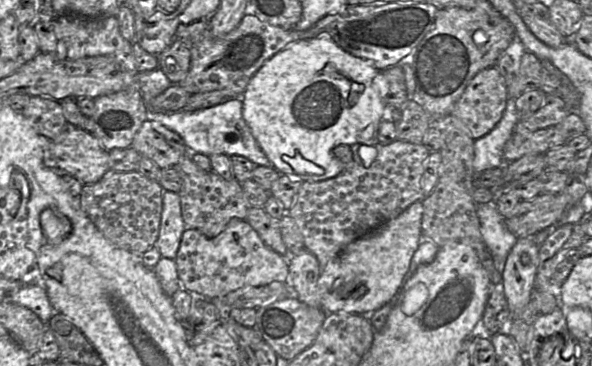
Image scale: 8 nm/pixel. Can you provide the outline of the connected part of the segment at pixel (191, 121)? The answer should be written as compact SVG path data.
M233 98L222 104L195 111L180 110L173 113L150 111L149 118L177 133L191 153L201 153L207 156L213 154L239 155L246 157L257 166L273 167L244 121L242 111L241 98Z

